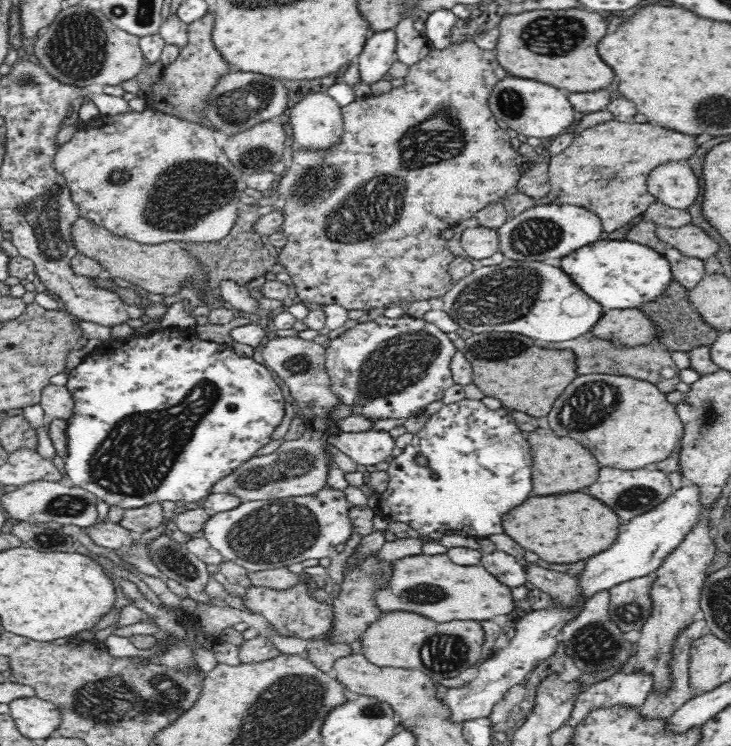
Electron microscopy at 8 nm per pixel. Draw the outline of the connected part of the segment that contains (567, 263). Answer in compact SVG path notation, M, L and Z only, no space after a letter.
M600 240L570 252L556 262L590 298L608 309L638 309L661 296L673 282L669 261L649 246L621 240Z

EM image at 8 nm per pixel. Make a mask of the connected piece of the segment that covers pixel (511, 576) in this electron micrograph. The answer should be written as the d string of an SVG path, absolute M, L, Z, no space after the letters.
M498 550L492 554L486 553L481 558L481 564L486 571L510 590L522 586L527 580L522 566L516 562L514 556L506 554L506 552Z

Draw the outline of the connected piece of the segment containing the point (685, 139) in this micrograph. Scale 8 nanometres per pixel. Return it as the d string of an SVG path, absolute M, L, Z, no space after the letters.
M608 121L587 128L576 134L572 143L559 154L550 158L549 181L550 192L547 197L551 203L573 204L594 211L601 220L603 230L614 232L628 224L632 218L640 216L655 202L656 198L646 190L649 174L661 164L673 161L684 161L696 152L696 136L686 136L674 130L666 130L654 124L626 124L622 121Z

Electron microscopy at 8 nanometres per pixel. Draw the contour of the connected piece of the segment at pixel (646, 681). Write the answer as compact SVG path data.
M621 667L610 677L586 686L577 694L573 711L566 724L572 727L586 718L594 708L614 706L614 704L629 704L642 706L651 692L654 684L653 676L643 670L632 670L626 673Z

